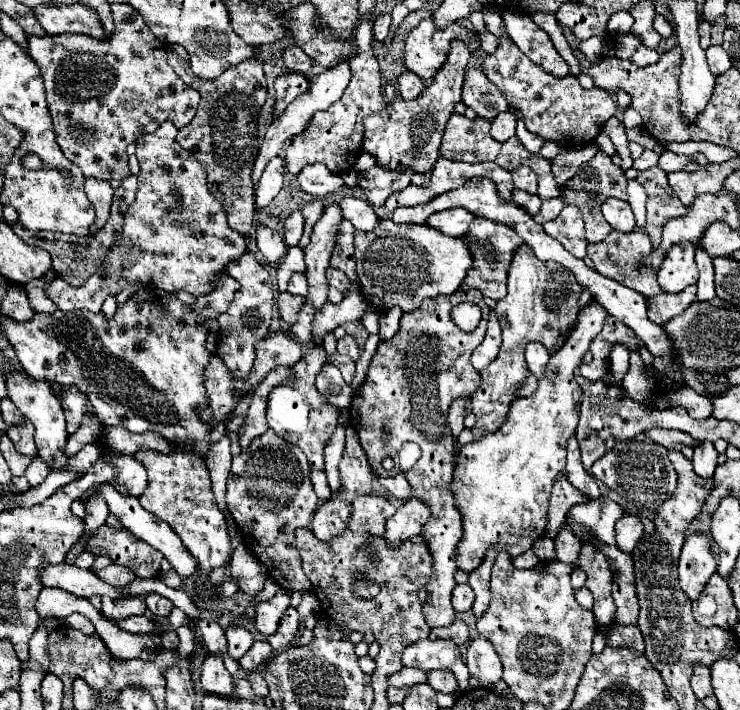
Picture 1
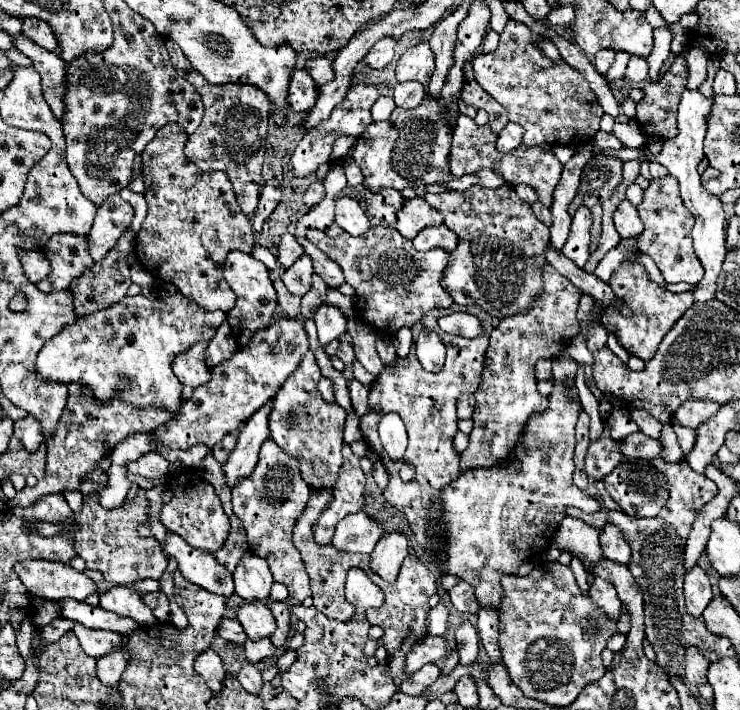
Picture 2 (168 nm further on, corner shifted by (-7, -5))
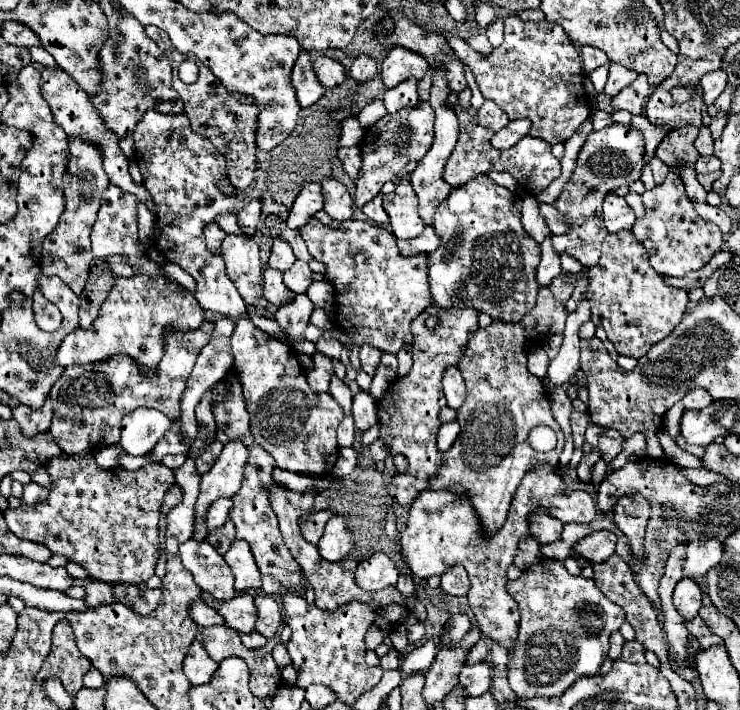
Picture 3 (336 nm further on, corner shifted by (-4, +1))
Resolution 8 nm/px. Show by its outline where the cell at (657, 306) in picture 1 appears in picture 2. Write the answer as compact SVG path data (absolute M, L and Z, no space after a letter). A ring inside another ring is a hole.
M629 254L619 268L613 272L609 286L615 294L615 298L619 298L625 306L631 308L631 316L623 316L619 312L619 308L611 308L607 306L601 312L601 324L607 328L609 334L613 334L619 344L635 358L647 362L653 358L653 354L657 352L657 346L661 344L663 336L671 330L671 326L683 316L683 312L695 302L691 292L681 292L681 294L671 294L669 290L663 290L659 284L655 284L653 280L649 280L643 264L637 260L635 254Z

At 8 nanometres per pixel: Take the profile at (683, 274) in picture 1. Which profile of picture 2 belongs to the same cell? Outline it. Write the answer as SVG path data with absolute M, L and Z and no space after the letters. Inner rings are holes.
M665 176L653 180L645 190L645 198L637 206L637 210L645 226L645 230L637 236L637 250L655 260L657 268L661 270L667 282L697 284L703 278L703 264L699 262L693 250L693 240L691 240L693 218L691 212L683 206L683 200L679 198L679 186L675 186L675 178Z

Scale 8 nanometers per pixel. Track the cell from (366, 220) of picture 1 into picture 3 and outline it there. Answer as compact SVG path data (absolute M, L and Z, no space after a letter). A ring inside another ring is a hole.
M326 178L322 182L322 192L324 192L324 212L330 218L334 218L338 222L352 220L354 202L344 184L340 184L334 178Z

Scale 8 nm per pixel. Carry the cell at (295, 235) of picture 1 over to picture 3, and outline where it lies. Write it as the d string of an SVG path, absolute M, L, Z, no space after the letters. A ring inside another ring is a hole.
M276 238L274 240L274 246L272 246L272 252L270 252L270 266L280 270L280 272L286 272L292 264L294 264L296 256L292 252L292 248L288 248L288 242L286 240L280 240Z

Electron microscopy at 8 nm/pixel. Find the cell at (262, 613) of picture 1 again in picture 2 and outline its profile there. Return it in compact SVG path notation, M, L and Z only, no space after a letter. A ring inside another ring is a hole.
M259 600L247 602L239 606L235 612L247 638L251 640L269 638L275 632L275 618L271 618L271 610L267 608L265 602L259 602Z

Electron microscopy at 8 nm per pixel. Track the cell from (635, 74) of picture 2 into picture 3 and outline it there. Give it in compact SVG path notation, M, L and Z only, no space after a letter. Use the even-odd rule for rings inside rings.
M612 62L610 64L610 74L608 74L608 82L606 82L606 88L604 92L608 96L616 96L622 88L626 88L628 84L632 84L636 80L636 72L632 72L630 68L624 68L622 64L616 64Z

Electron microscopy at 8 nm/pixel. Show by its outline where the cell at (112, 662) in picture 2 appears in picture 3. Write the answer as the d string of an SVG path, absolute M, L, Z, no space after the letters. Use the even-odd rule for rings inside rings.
M90 668L90 672L84 676L84 686L86 688L100 688L100 686L104 686L104 676L100 674L98 668Z

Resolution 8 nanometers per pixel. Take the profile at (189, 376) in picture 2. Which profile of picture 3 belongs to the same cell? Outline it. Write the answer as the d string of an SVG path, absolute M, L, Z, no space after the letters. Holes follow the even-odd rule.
M206 320L198 330L188 334L168 334L166 354L160 360L156 374L146 374L126 354L116 354L106 362L68 366L50 392L54 420L48 434L60 444L64 452L94 454L102 446L120 442L120 420L136 408L156 408L166 416L180 416L180 398L186 388L186 380L194 368L200 350L208 344L214 322Z

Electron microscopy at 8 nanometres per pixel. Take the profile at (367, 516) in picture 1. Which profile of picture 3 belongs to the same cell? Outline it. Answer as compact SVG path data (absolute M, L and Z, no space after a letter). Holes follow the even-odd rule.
M332 516L324 528L324 536L318 542L320 554L330 560L342 560L352 550L352 532L348 532L348 524L344 516Z

